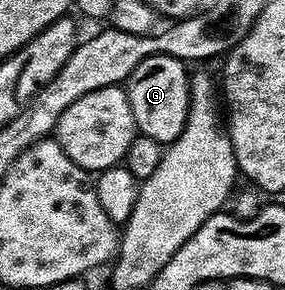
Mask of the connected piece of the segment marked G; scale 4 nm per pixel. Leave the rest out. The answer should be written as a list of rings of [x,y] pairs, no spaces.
[[[166,53],[141,57],[134,64],[124,90],[140,136],[155,139],[162,147],[168,147],[179,139],[188,119],[190,74],[186,62]]]

